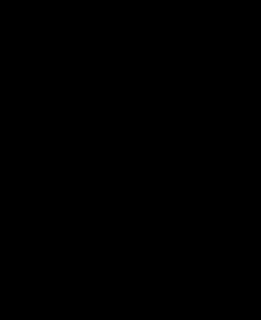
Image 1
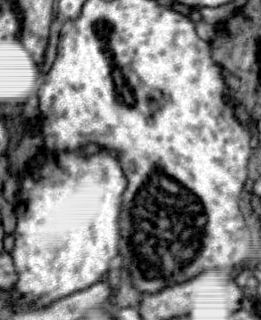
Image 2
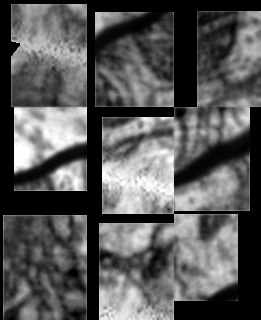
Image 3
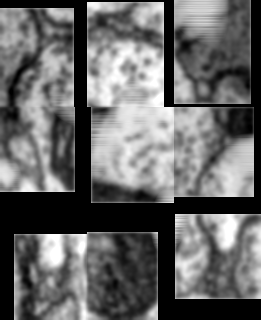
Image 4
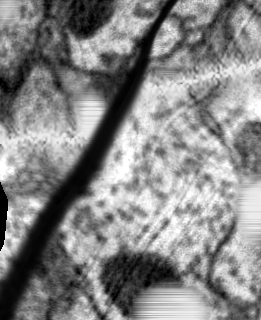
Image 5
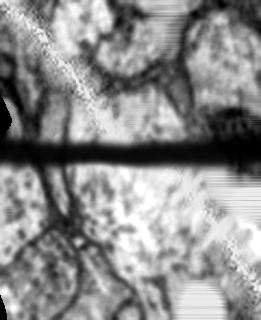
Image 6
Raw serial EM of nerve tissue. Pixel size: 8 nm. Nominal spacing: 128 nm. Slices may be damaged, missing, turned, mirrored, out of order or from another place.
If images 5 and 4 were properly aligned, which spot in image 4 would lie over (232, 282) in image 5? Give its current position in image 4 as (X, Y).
(211, 236)

